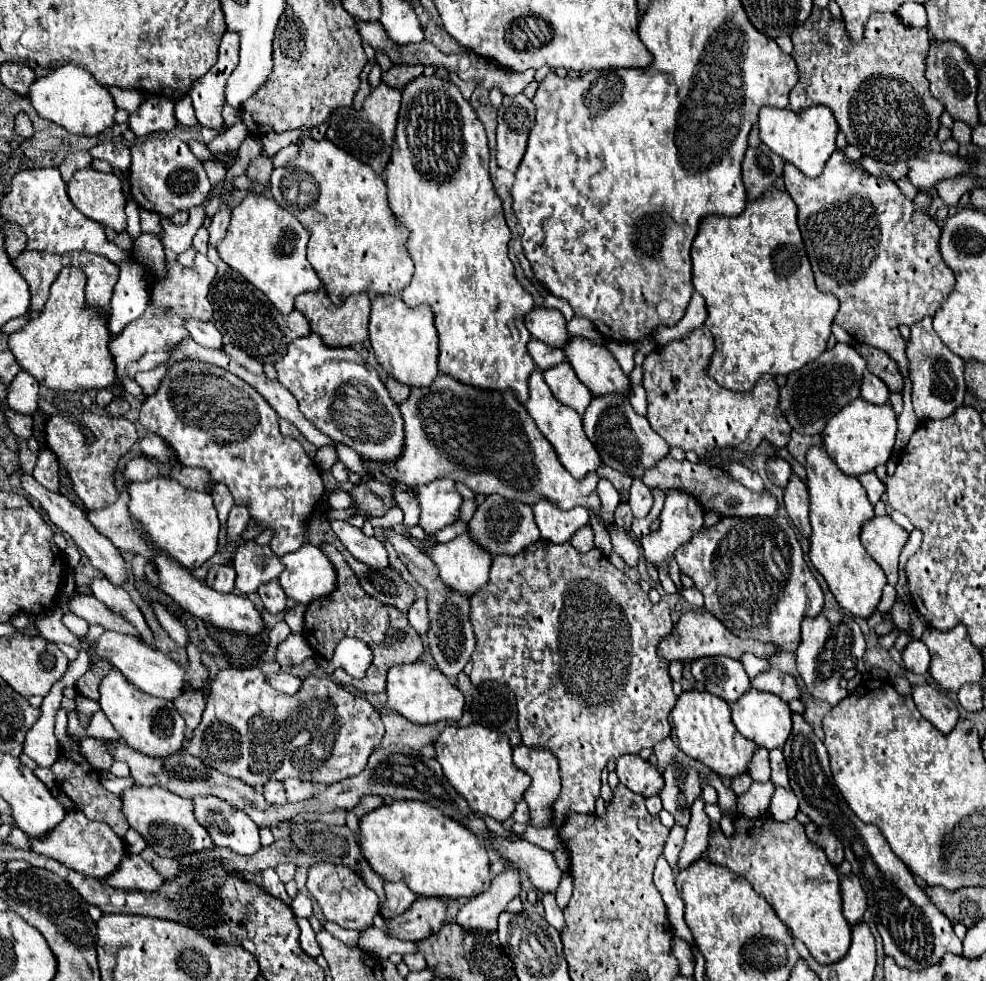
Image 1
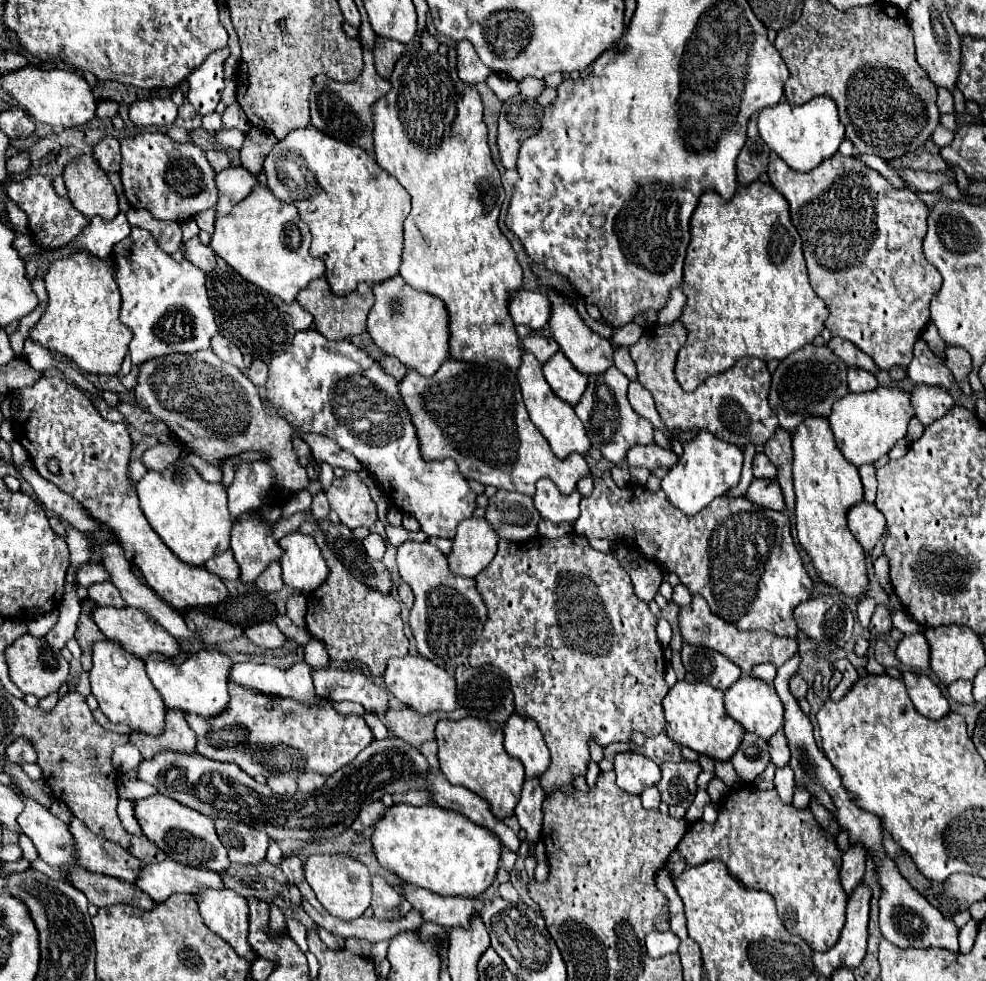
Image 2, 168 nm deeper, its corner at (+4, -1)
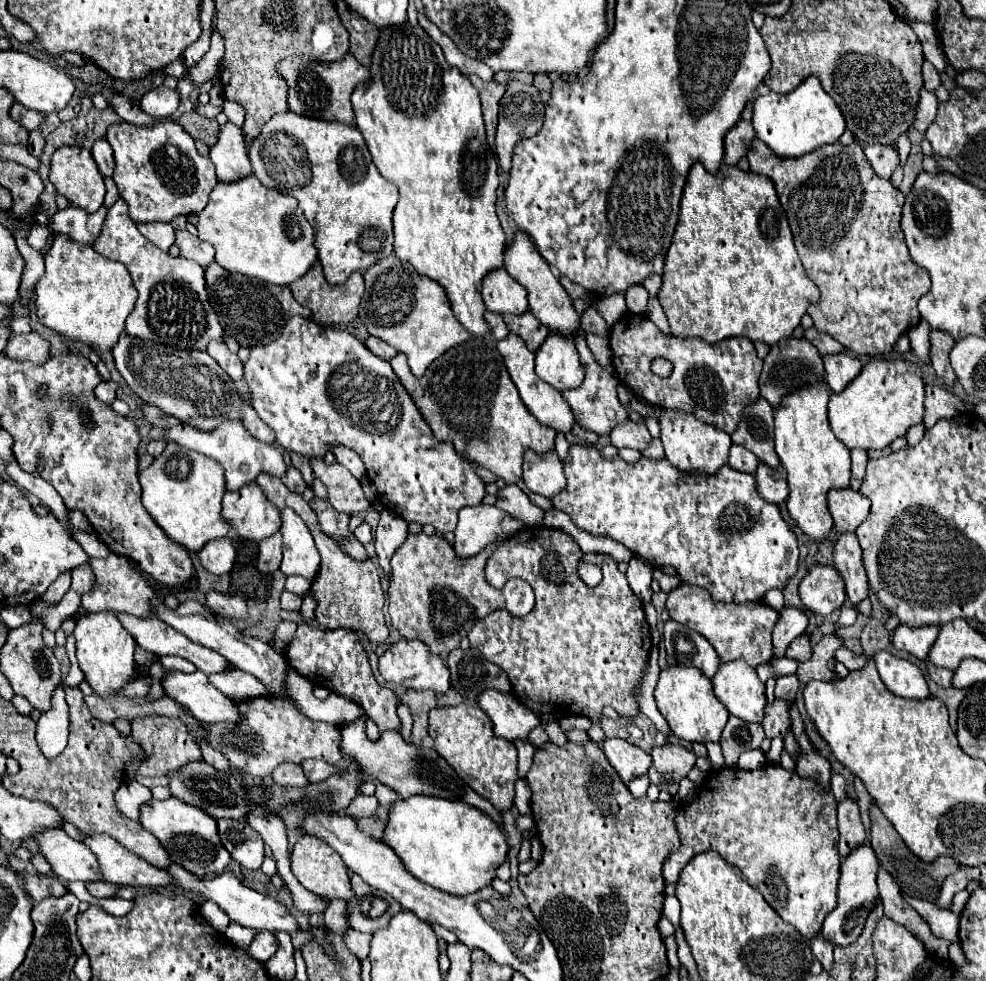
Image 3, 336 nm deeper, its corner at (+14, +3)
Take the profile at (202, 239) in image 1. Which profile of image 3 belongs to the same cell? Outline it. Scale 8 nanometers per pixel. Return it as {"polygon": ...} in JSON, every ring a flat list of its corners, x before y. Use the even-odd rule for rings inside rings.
{"polygon":[[177,231,175,233,175,245,179,247,179,255,183,259,197,261,201,267,207,267,213,261,213,247,199,237,191,235,189,231]]}

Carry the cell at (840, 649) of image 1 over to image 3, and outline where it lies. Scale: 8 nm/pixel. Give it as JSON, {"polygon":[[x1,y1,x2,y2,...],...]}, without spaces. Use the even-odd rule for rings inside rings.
{"polygon":[[815,565,799,583,799,597,803,609,813,615,829,617,835,609,841,609,845,601,845,585,837,569]]}

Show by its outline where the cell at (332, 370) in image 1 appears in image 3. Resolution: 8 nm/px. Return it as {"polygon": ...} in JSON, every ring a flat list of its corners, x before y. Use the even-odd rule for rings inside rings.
{"polygon":[[301,315,291,317,277,341,251,349,251,357,245,363,245,381,249,385,251,405,275,431,277,443,283,449,303,453,305,457,323,457,335,443,353,449,365,463,367,477,375,485,379,501,405,521,433,525,437,533,453,531,459,509,479,505,485,495,485,483,477,477,473,463,457,455,447,441,439,443,431,437,429,425,425,425,417,407,413,407,391,365,345,331,321,327]]}

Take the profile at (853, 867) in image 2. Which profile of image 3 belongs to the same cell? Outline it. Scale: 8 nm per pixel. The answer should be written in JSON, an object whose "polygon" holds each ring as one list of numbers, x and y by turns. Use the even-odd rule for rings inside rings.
{"polygon":[[847,799,837,807,839,815,839,855,845,859,857,845,865,843,865,829,859,817,859,807,855,801]]}

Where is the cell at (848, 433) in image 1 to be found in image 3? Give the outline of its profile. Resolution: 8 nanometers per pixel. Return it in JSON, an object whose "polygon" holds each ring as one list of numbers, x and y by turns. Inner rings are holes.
{"polygon":[[877,359,863,367,859,377,841,393,829,397,829,425,835,437,851,449,885,449,895,437,905,435,911,425,921,423,923,373,903,359]]}

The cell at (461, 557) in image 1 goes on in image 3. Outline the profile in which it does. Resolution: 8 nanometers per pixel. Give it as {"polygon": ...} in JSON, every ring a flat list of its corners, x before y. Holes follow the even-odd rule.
{"polygon":[[475,505,459,511,453,549,457,557,473,557,497,535,513,535,525,525,493,505]]}

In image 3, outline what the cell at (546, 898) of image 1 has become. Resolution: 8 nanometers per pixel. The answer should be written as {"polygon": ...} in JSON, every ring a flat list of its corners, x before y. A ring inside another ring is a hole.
{"polygon":[[521,741,521,745,515,745,515,747,519,751,519,779,525,779,525,775,531,769,531,763,533,763,535,749,529,741]]}

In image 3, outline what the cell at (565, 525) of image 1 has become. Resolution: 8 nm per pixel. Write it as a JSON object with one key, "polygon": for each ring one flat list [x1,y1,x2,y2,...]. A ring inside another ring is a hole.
{"polygon":[[525,453,523,481,531,493,543,495,547,499,553,499,553,495,561,493,567,487,563,463,559,461,557,453,549,453,549,457]]}

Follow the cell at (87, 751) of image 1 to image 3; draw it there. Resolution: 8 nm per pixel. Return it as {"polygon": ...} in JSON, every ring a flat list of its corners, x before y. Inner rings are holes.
{"polygon":[[143,717,143,719,135,719,131,723,131,727,133,727,133,731,131,731,133,741,145,751,145,763,139,767,139,775,143,775,143,777,145,775,159,777,173,769,179,769,185,763,201,759,199,743,195,741,195,737,189,733,189,729,179,719]]}

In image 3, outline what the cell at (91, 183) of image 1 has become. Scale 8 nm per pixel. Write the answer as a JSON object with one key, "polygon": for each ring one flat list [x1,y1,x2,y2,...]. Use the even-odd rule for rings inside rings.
{"polygon":[[59,147,51,157,51,183,55,185,57,193,65,195,71,205,81,207,89,213,95,213,103,205,105,197,105,183,103,175,99,173,99,167,91,155,91,151,83,147]]}

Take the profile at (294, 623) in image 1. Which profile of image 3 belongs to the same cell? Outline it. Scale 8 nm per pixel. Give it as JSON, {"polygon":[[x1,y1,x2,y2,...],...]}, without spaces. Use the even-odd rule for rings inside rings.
{"polygon":[[283,591,283,595,281,595,281,609,285,609,285,611,299,611,301,609,301,597,297,597,297,595,293,595,293,593,289,593,289,591]]}

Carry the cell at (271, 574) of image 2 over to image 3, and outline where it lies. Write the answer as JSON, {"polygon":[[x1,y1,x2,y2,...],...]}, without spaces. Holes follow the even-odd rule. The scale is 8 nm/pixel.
{"polygon":[[275,533,269,537,269,541,259,543,259,557,257,557,257,569,261,573,275,573,281,565,281,535]]}

